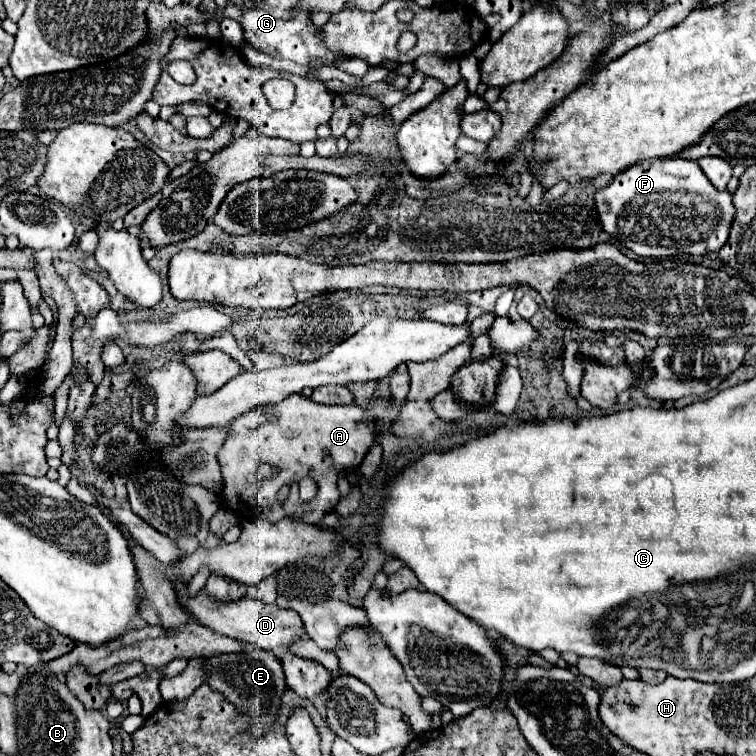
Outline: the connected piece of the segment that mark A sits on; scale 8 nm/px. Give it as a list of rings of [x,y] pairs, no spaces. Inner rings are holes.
[[[301,394],[288,396],[287,400],[278,403],[277,406],[271,408],[255,408],[251,412],[245,412],[243,416],[239,416],[239,420],[235,420],[229,426],[229,438],[223,444],[221,452],[219,452],[219,464],[221,464],[221,472],[223,472],[223,494],[225,494],[225,502],[227,508],[231,508],[235,514],[239,516],[267,516],[271,522],[277,522],[283,516],[303,516],[305,514],[305,522],[307,524],[319,524],[321,518],[327,512],[333,512],[339,502],[339,493],[335,493],[335,482],[337,476],[347,470],[347,468],[357,468],[361,464],[361,460],[365,458],[365,454],[369,452],[369,448],[373,444],[377,444],[379,434],[377,434],[377,418],[373,418],[367,410],[363,410],[357,404],[349,404],[349,406],[325,406],[325,404],[317,404],[311,398],[305,398]],[[261,462],[267,462],[271,466],[277,468],[277,474],[273,476],[273,480],[261,482],[255,478],[255,470]],[[301,478],[313,478],[319,484],[319,498],[307,502],[299,500],[299,480]],[[281,486],[289,486],[289,498],[285,500],[285,504],[279,506],[277,502],[277,492]]]

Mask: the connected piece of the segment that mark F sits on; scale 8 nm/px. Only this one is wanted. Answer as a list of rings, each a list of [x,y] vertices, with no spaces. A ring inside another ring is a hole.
[[[679,158],[633,164],[619,172],[609,186],[597,190],[595,202],[603,230],[613,238],[625,240],[631,252],[645,258],[719,252],[735,220],[731,194],[727,190],[717,190],[697,162]],[[673,194],[679,194],[677,202],[673,202]]]

